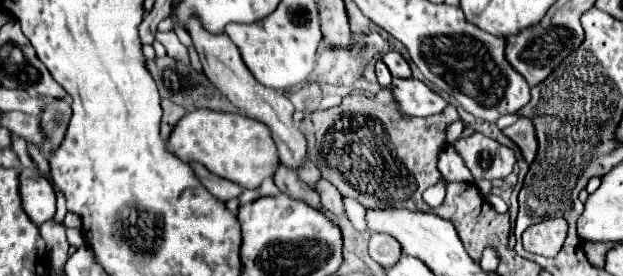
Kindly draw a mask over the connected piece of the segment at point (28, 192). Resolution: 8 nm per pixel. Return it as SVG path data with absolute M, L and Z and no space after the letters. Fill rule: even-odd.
M23 169L19 175L23 209L35 225L43 225L55 215L55 193L45 177L33 169Z

